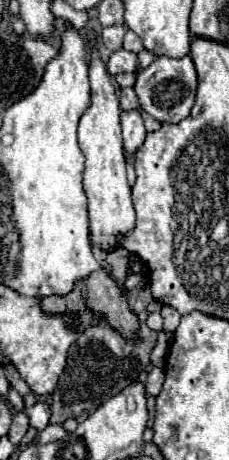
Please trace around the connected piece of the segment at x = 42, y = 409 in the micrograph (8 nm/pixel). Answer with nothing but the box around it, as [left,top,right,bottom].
[26,403,50,431]

